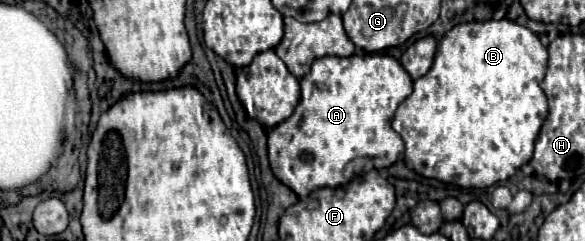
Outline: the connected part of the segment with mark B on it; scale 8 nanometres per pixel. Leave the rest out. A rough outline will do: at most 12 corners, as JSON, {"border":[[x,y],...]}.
{"border":[[450,29],[392,129],[422,177],[484,189],[532,159],[546,47]]}

